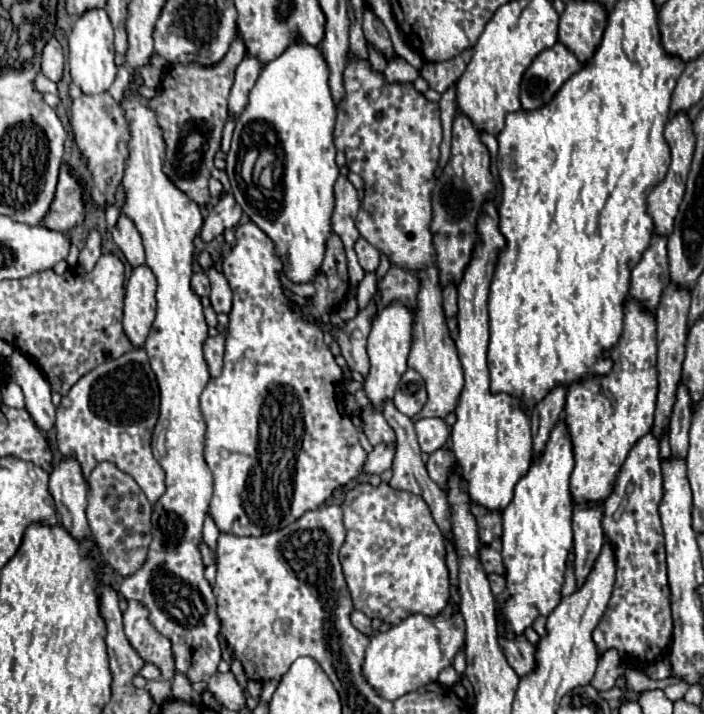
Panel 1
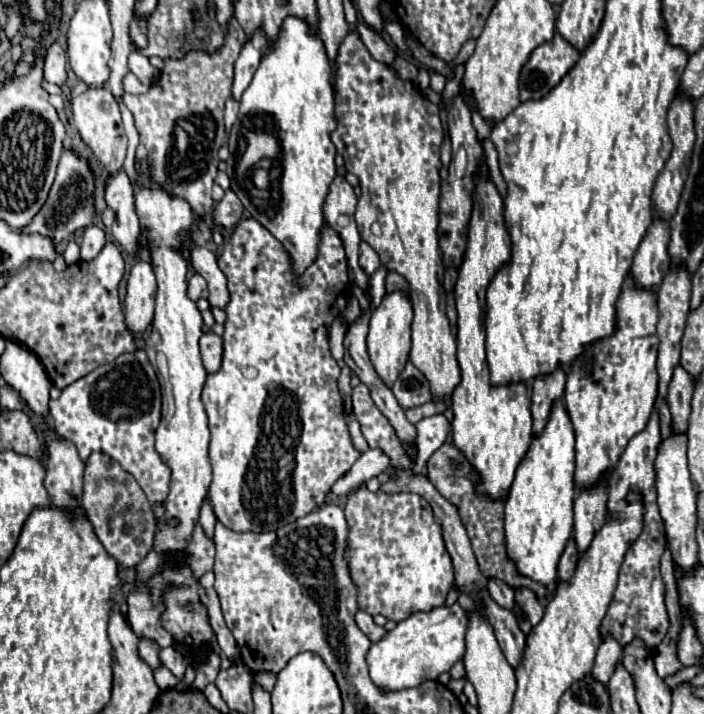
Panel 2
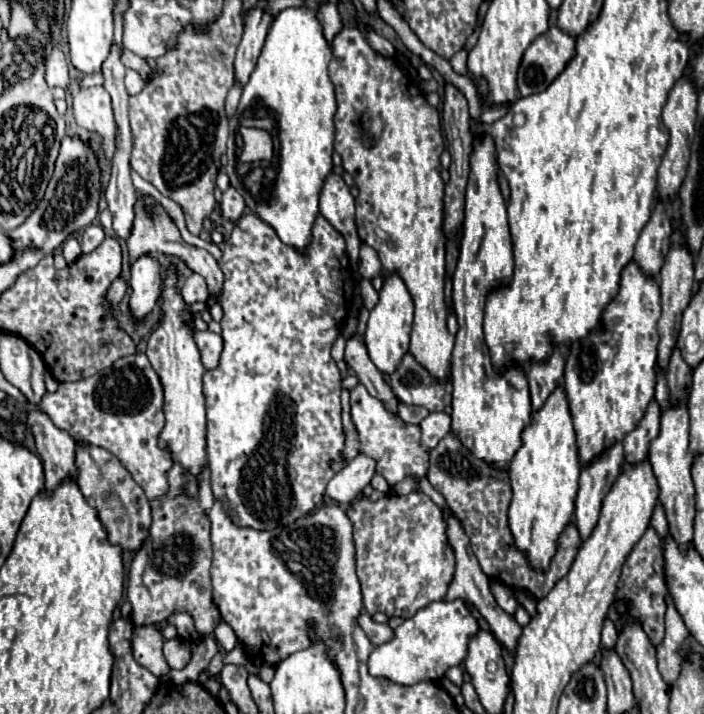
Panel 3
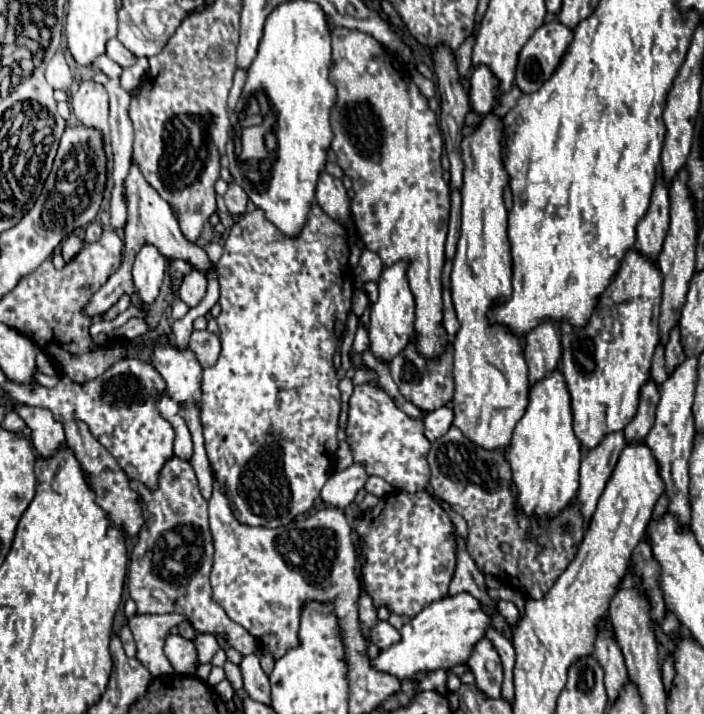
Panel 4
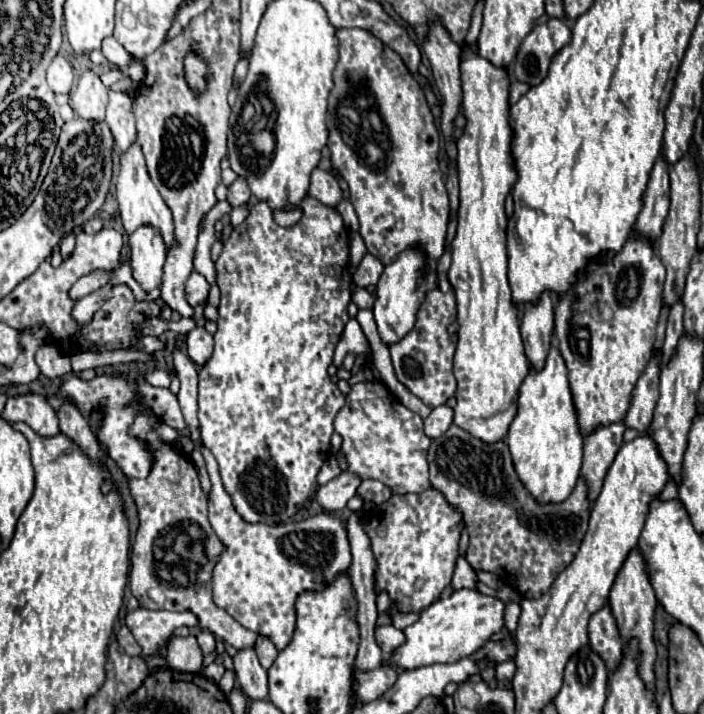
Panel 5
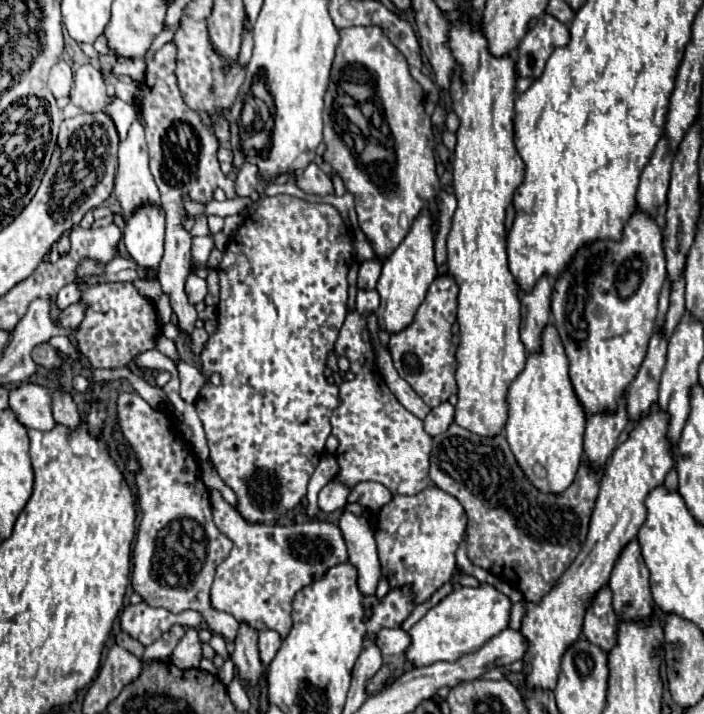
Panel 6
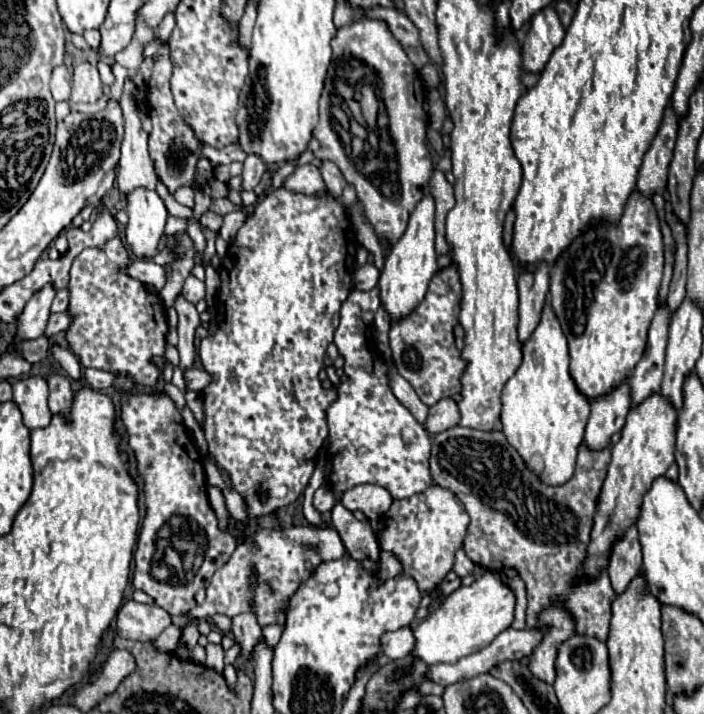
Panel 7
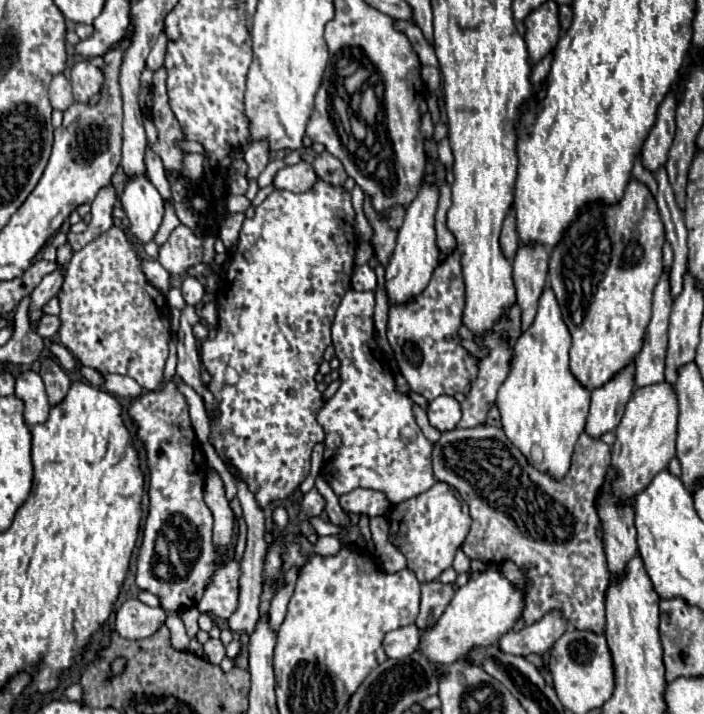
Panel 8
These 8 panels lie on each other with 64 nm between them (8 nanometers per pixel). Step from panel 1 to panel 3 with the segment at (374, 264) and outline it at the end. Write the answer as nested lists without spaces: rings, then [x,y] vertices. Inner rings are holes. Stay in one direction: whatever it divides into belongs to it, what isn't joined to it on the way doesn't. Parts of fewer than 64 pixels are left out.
[[[362,244],[360,248],[360,266],[358,266],[362,278],[372,280],[374,276],[382,274],[382,264],[378,260],[378,254],[374,248],[368,248],[368,244]]]

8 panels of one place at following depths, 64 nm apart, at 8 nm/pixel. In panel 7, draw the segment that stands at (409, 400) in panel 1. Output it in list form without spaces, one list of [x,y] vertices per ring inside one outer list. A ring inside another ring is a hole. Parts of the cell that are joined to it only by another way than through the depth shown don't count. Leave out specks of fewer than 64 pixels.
[[[448,266],[432,278],[426,298],[414,308],[414,312],[390,328],[392,360],[400,376],[404,376],[420,400],[426,406],[434,406],[442,398],[450,398],[460,392],[460,374],[466,362],[460,358],[460,350],[454,346],[452,328],[458,322],[460,312],[460,278],[456,266]]]

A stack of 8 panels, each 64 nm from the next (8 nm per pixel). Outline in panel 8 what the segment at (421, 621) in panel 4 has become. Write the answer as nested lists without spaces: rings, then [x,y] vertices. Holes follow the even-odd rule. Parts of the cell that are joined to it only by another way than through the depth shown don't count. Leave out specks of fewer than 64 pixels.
[[[490,568],[476,578],[470,578],[466,586],[458,588],[436,624],[420,632],[420,652],[432,664],[452,664],[466,658],[472,648],[496,644],[502,634],[512,630],[522,608],[524,596],[496,568]]]

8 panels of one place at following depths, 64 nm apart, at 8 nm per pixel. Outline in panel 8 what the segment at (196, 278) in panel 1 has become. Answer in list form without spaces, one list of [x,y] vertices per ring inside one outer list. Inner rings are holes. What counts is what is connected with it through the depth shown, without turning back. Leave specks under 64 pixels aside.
[[[188,276],[188,278],[182,282],[182,296],[184,296],[186,304],[196,306],[196,304],[204,298],[204,286],[202,286],[194,276]]]

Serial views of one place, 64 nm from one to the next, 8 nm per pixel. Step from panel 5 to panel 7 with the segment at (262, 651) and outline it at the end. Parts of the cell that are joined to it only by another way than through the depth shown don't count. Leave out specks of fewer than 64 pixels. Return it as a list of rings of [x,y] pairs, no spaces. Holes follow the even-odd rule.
[[[278,624],[264,626],[262,636],[264,636],[264,642],[268,644],[268,648],[276,648],[276,644],[280,642],[280,636],[282,636],[282,628]]]

